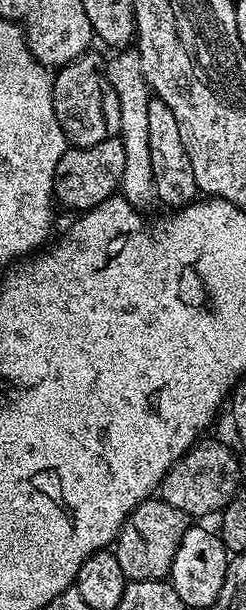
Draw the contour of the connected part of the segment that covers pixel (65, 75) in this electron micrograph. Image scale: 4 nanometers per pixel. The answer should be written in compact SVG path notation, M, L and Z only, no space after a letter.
M93 54L81 55L52 76L55 117L63 129L66 140L75 147L99 145L99 141L107 138L111 131L110 120L109 123L105 120L106 92L103 90L103 75L99 70L103 59Z

